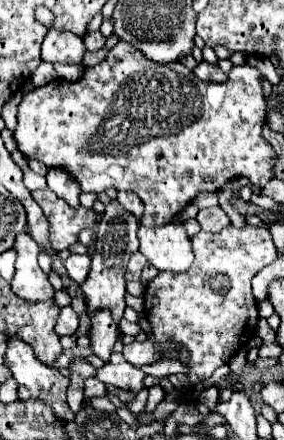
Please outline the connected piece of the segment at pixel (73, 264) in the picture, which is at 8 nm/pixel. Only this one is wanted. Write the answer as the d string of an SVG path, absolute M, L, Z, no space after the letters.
M70 255L66 261L64 261L66 269L68 269L68 275L76 281L76 283L82 283L88 275L88 269L90 269L90 257L88 255Z

